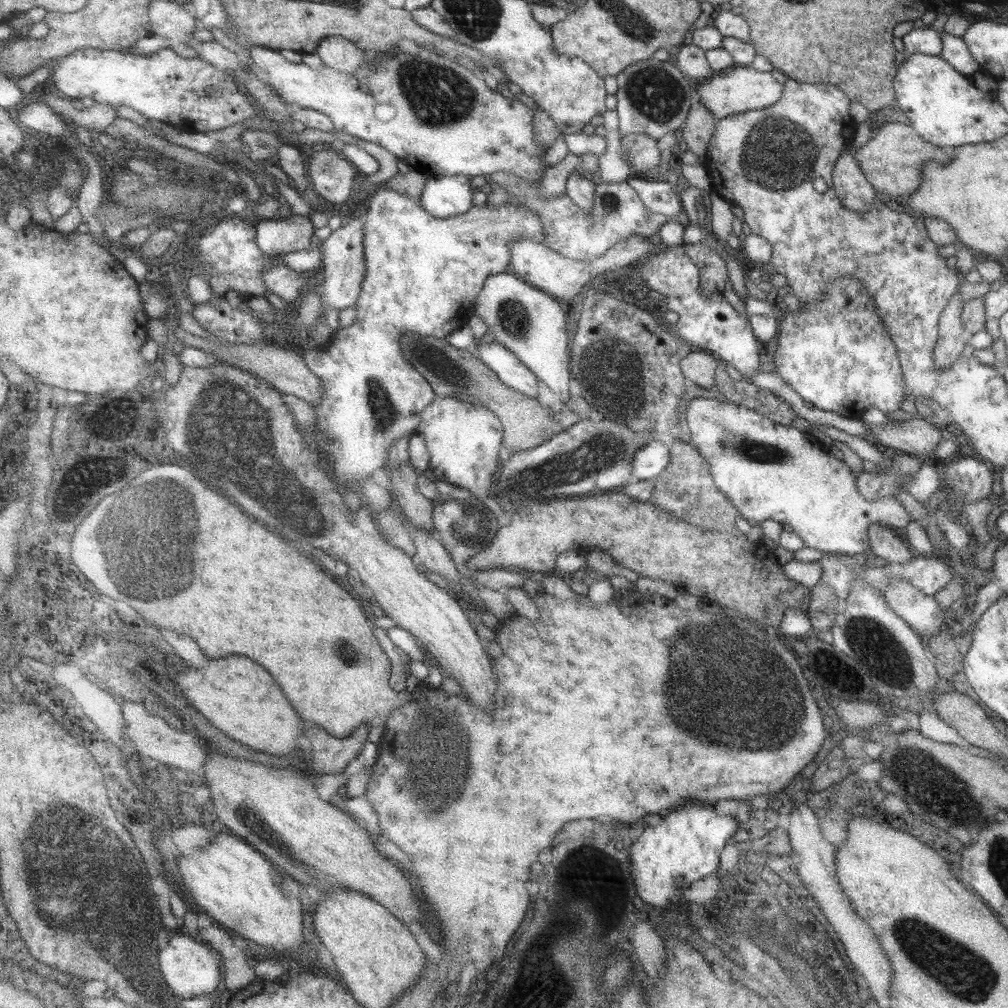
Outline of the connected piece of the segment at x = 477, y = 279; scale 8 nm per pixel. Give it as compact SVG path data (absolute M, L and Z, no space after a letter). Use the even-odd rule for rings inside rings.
M383 188L383 190L373 190L373 200L369 202L369 208L366 210L365 222L365 252L367 252L367 275L365 275L365 283L363 283L363 291L361 297L357 301L357 321L353 325L340 328L334 335L333 344L326 351L318 351L314 349L302 349L303 358L307 362L307 366L317 373L317 376L323 379L326 388L326 396L321 403L313 405L317 412L318 428L313 432L311 437L316 440L316 446L321 450L326 462L329 464L330 472L341 483L342 487L359 487L363 486L364 482L371 478L373 472L377 468L385 468L390 457L391 447L397 444L399 438L411 436L420 429L421 414L436 400L437 394L431 386L428 379L420 370L405 358L403 347L401 347L401 336L405 332L417 332L421 336L433 336L445 339L448 334L454 330L461 328L465 324L466 317L473 313L476 304L477 296L481 294L485 283L492 274L501 274L509 272L511 269L511 245L517 240L521 240L523 236L533 238L533 240L545 243L545 225L539 217L539 213L529 211L529 209L518 208L514 204L505 203L503 206L474 206L468 213L439 218L430 214L422 204L422 199L411 198L409 195L401 193L401 191Z

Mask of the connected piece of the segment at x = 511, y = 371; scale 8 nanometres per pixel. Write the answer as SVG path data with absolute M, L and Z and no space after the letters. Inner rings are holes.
M499 341L493 343L479 344L475 348L478 357L491 367L501 380L514 390L519 390L523 394L529 394L532 397L539 396L539 385L541 380L535 372L532 372L529 366L525 366L519 356L511 352L505 344Z

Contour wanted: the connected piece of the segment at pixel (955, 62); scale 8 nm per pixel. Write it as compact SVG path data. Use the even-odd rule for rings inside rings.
M940 32L941 34L941 53L938 55L942 60L945 60L955 71L971 76L974 72L979 71L977 62L973 60L968 52L967 45L961 37Z

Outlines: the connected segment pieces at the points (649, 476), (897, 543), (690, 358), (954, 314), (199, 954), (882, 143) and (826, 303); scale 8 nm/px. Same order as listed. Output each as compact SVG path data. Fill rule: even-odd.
M651 440L641 446L632 461L632 478L637 481L654 480L665 469L670 457L667 447Z
M871 523L868 526L869 552L877 558L878 563L905 563L913 559L909 548L893 530L884 523Z
M693 349L681 358L680 369L687 380L709 389L715 386L715 371L719 364L717 357L713 357L709 352Z
M954 293L943 307L938 320L938 338L933 346L935 370L947 369L951 363L957 362L965 345L966 334L961 325L961 297Z
M173 936L169 942L169 946L165 948L163 942L163 949L161 951L161 970L165 974L165 980L169 984L169 988L177 994L181 999L193 998L193 996L203 996L205 994L215 993L219 988L219 984L223 982L223 972L221 972L221 964L215 958L213 949L209 948L209 943L204 941L203 938L191 938L190 936Z
M894 119L883 124L867 142L853 151L861 173L875 192L893 196L909 195L917 190L917 186L921 184L923 164L929 161L944 162L946 158L950 159L950 155L948 150L923 140L911 125L899 123Z
M849 275L833 279L817 301L799 302L797 311L793 314L787 311L778 320L776 339L772 361L774 370L810 407L841 414L845 418L860 419L870 407L883 414L895 412L907 399L897 349L875 311L873 299L865 293L865 287Z

